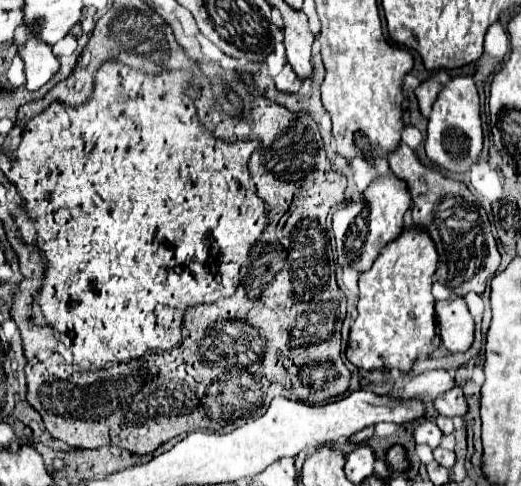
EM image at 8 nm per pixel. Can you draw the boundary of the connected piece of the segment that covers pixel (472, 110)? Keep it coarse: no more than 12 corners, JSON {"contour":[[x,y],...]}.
{"contour":[[453,77],[429,113],[425,151],[447,171],[479,159],[471,77]]}

